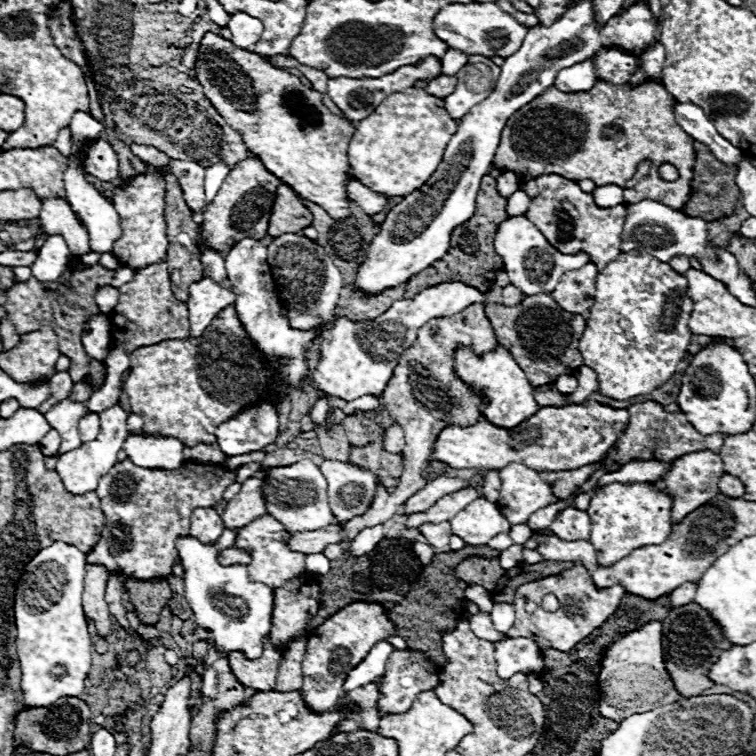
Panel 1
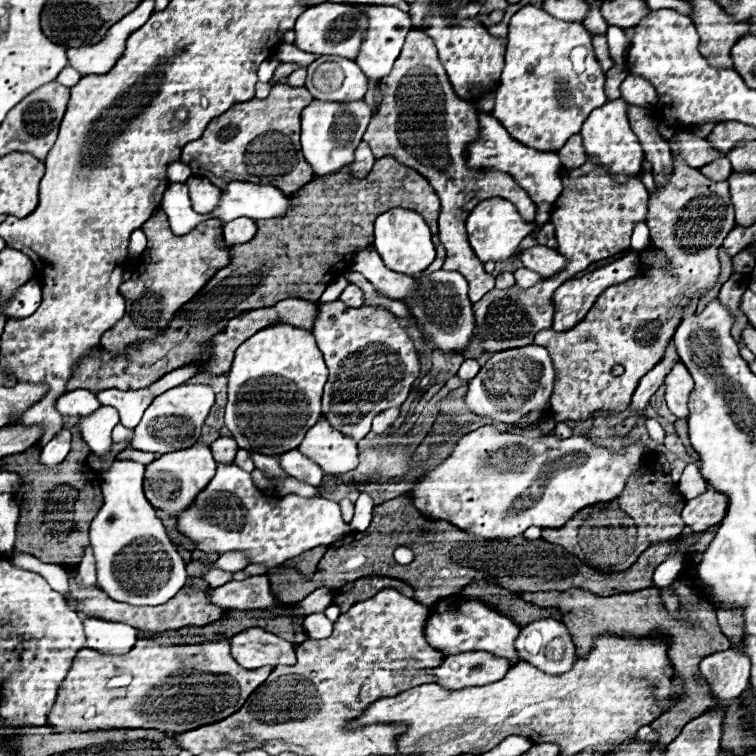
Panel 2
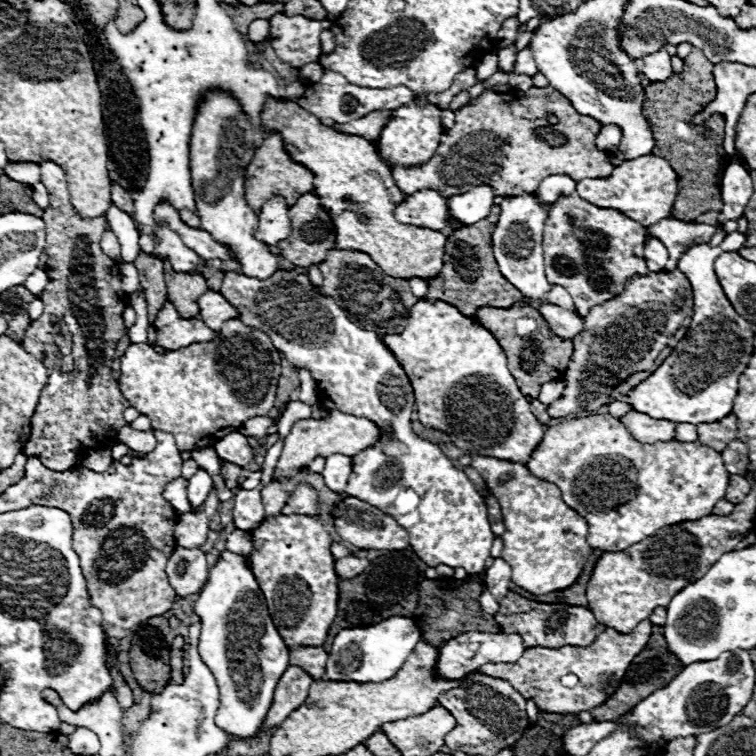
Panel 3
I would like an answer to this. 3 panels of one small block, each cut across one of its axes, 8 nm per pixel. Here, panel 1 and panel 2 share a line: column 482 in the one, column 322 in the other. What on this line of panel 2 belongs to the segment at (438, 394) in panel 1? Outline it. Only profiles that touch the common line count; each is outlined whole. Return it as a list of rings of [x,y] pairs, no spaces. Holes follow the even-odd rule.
[[[336,300],[336,304],[320,304],[320,314],[314,322],[314,336],[330,370],[322,396],[324,418],[354,440],[364,438],[370,432],[370,424],[376,434],[384,434],[400,416],[400,410],[390,408],[378,414],[376,398],[404,396],[404,390],[412,388],[422,370],[412,338],[392,312],[372,306],[344,308],[344,302],[340,300]],[[360,398],[366,398],[364,406]],[[374,416],[376,420],[372,422]]]

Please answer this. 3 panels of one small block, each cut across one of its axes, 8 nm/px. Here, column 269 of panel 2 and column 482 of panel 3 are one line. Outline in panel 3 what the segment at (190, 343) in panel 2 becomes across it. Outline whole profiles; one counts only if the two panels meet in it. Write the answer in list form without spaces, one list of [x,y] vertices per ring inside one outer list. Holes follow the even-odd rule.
[[[494,206],[490,216],[472,224],[470,228],[452,230],[446,240],[444,250],[444,266],[436,280],[428,284],[428,298],[442,300],[454,304],[464,316],[474,318],[476,308],[480,306],[496,306],[496,308],[512,308],[516,302],[522,302],[524,296],[514,288],[498,270],[498,264],[492,254],[492,232],[496,228],[500,216],[500,206]]]

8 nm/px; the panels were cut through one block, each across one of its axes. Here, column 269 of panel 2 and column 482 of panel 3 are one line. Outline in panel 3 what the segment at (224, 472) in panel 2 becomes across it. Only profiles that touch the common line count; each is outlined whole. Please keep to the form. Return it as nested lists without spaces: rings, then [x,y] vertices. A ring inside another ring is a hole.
[[[278,270],[278,272],[276,272],[272,278],[268,278],[268,280],[258,280],[258,278],[248,278],[248,276],[242,276],[242,274],[236,274],[236,272],[226,272],[220,292],[222,292],[222,296],[226,296],[226,300],[230,300],[230,304],[234,304],[234,306],[238,308],[240,320],[242,320],[244,324],[258,326],[262,332],[266,332],[266,334],[270,336],[272,344],[284,354],[284,358],[286,358],[290,364],[294,364],[296,368],[300,368],[300,366],[308,366],[308,368],[310,368],[310,372],[312,372],[312,376],[314,376],[318,388],[322,388],[320,400],[322,400],[322,404],[324,404],[328,410],[340,410],[340,412],[344,412],[344,414],[364,416],[364,418],[372,420],[372,422],[382,430],[382,436],[380,436],[380,440],[378,440],[374,446],[370,446],[368,450],[362,450],[360,454],[356,454],[356,456],[352,458],[352,474],[350,474],[350,480],[348,480],[346,494],[348,494],[348,496],[356,496],[358,500],[364,500],[364,502],[368,502],[368,504],[374,504],[378,510],[382,510],[382,512],[394,516],[394,518],[398,520],[398,524],[400,524],[402,528],[408,530],[408,534],[410,534],[410,546],[414,548],[414,552],[416,552],[428,566],[432,566],[432,568],[436,568],[438,564],[446,564],[446,566],[452,566],[452,568],[462,566],[462,568],[466,568],[468,574],[480,574],[480,572],[484,570],[486,558],[490,558],[492,540],[496,538],[496,536],[492,534],[492,530],[490,530],[488,510],[486,510],[486,504],[484,504],[484,496],[474,488],[474,484],[468,480],[468,476],[464,474],[464,470],[460,470],[460,468],[456,468],[456,466],[452,464],[452,460],[440,450],[440,446],[436,446],[436,444],[432,444],[432,442],[428,442],[428,440],[424,440],[424,438],[420,438],[418,434],[412,432],[412,418],[410,418],[410,416],[412,416],[412,408],[414,408],[414,392],[412,392],[410,380],[408,380],[408,376],[404,374],[402,366],[396,362],[396,358],[392,356],[392,352],[382,344],[382,340],[380,340],[382,336],[378,336],[374,330],[362,330],[362,328],[358,328],[356,324],[352,324],[352,322],[346,318],[344,310],[338,308],[338,306],[334,304],[334,300],[322,296],[322,294],[312,286],[312,282],[310,282],[304,274],[298,274],[296,270],[292,270],[292,272]]]

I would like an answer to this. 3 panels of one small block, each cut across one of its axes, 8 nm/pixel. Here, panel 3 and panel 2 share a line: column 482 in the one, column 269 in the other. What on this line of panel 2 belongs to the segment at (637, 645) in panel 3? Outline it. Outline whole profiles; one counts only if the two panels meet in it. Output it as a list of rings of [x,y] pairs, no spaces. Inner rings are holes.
[[[142,638],[124,656],[104,656],[82,648],[74,660],[68,676],[58,688],[58,698],[48,712],[48,726],[56,732],[90,732],[110,728],[156,728],[162,732],[182,734],[216,720],[224,720],[238,712],[246,698],[270,676],[274,666],[268,670],[246,670],[236,664],[230,656],[230,642],[204,642],[186,646],[160,646],[150,638]]]

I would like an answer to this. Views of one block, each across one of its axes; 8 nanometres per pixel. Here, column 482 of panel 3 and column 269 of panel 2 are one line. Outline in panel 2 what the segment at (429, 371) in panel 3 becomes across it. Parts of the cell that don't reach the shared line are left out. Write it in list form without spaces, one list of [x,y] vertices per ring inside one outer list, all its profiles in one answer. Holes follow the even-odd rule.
[[[270,326],[250,336],[238,346],[232,368],[228,372],[228,402],[226,402],[226,426],[232,432],[240,448],[256,454],[278,456],[300,446],[304,434],[322,418],[322,388],[328,380],[328,368],[324,356],[316,346],[310,332],[292,326]]]

